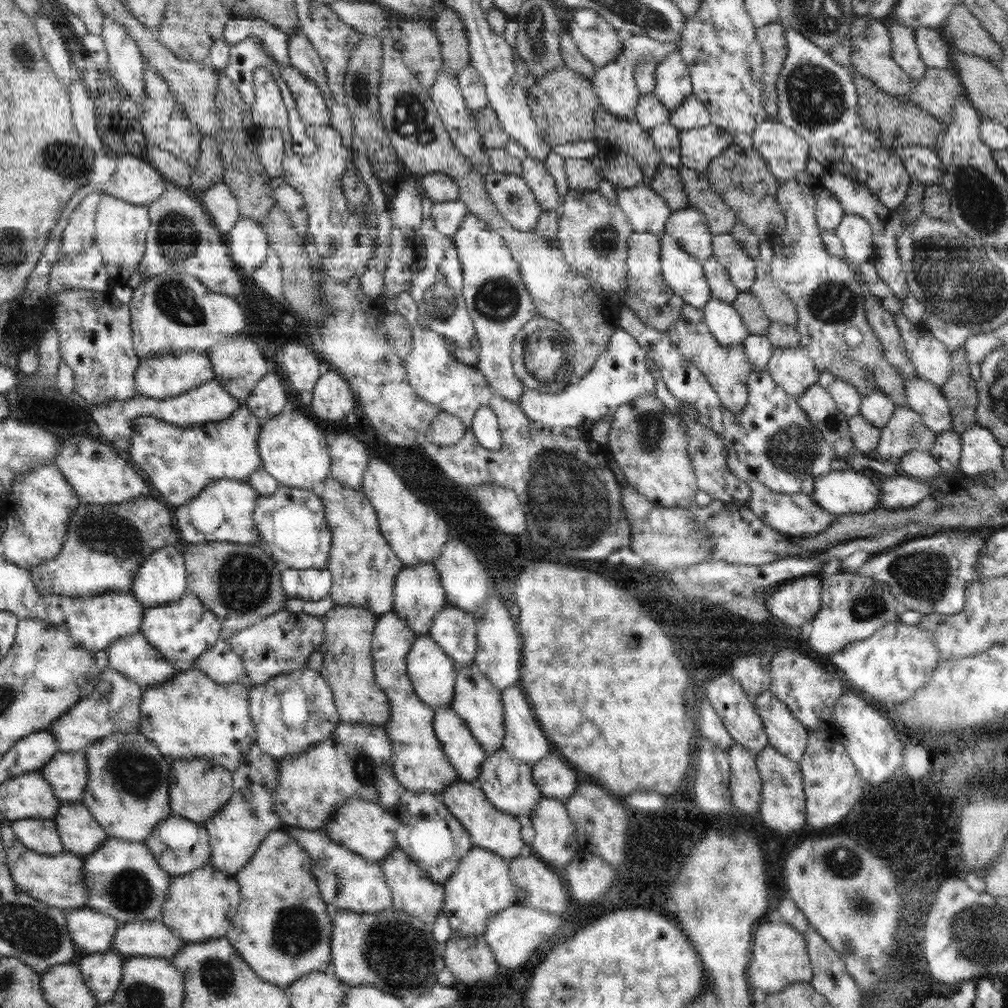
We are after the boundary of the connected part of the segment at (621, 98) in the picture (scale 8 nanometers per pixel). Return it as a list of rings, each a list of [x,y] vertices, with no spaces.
[[[632,35],[621,45],[621,53],[617,59],[602,68],[597,68],[593,76],[593,91],[600,99],[600,104],[608,112],[618,118],[631,120],[635,116],[635,108],[641,94],[634,82],[635,68],[642,61],[656,61],[657,64],[664,60],[671,52],[678,51],[678,42],[658,42],[648,36]]]

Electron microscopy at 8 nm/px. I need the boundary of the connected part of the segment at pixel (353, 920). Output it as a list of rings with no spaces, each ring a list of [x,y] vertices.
[[[396,908],[376,914],[358,914],[332,909],[331,970],[348,987],[370,986],[412,1004],[417,996],[436,985],[436,976],[444,968],[436,943],[444,944],[453,936],[445,910],[432,924]]]

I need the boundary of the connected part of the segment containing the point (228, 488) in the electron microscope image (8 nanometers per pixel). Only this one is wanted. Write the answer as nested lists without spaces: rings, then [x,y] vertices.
[[[215,480],[186,504],[176,507],[173,519],[180,538],[192,545],[217,541],[262,546],[262,542],[258,540],[258,531],[252,522],[252,512],[256,508],[258,497],[259,494],[248,482]]]

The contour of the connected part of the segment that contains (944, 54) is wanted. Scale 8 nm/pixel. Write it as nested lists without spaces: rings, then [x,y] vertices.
[[[919,28],[915,30],[915,34],[920,58],[927,67],[956,71],[954,68],[956,63],[951,56],[952,48],[944,42],[938,32],[933,29]]]

